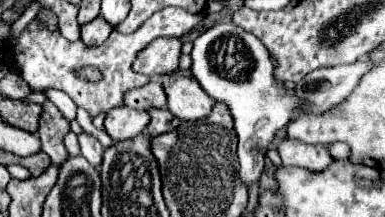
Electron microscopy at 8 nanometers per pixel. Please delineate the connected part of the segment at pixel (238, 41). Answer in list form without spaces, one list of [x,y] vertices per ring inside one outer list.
[[[232,21],[216,23],[206,29],[192,41],[192,77],[200,87],[216,101],[224,101],[234,117],[234,127],[238,135],[238,161],[240,161],[240,179],[246,187],[260,181],[264,171],[264,157],[270,141],[278,129],[290,123],[292,111],[302,105],[298,97],[284,83],[274,79],[274,67],[270,61],[268,49],[252,33],[246,33],[242,27]]]

